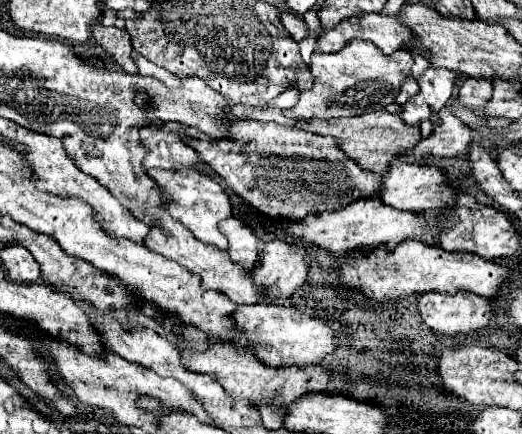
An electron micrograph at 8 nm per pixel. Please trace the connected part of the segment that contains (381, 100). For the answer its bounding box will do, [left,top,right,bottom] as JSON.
[286,39,414,117]

